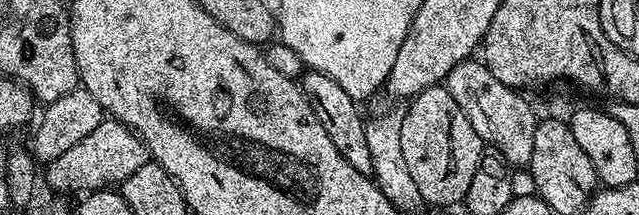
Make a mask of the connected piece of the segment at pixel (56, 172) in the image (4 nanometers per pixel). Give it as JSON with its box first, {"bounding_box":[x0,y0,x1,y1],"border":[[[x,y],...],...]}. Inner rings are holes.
{"bounding_box":[45,119,149,194],"border":[[[104,119],[90,135],[85,135],[77,147],[69,147],[65,155],[57,155],[57,159],[46,162],[45,180],[49,188],[56,194],[67,193],[70,189],[106,189],[119,187],[133,171],[145,167],[149,154],[145,143],[125,123],[114,119]]]}

